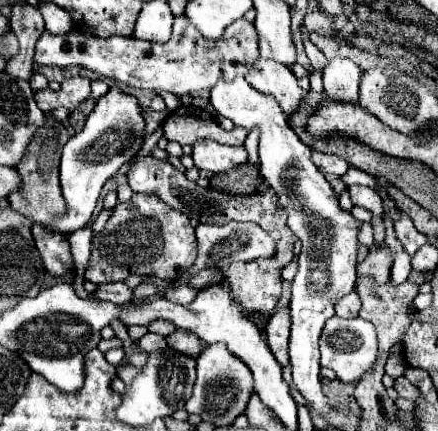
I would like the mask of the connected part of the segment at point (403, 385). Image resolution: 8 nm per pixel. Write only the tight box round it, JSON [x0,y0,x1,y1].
[395,376,421,402]

